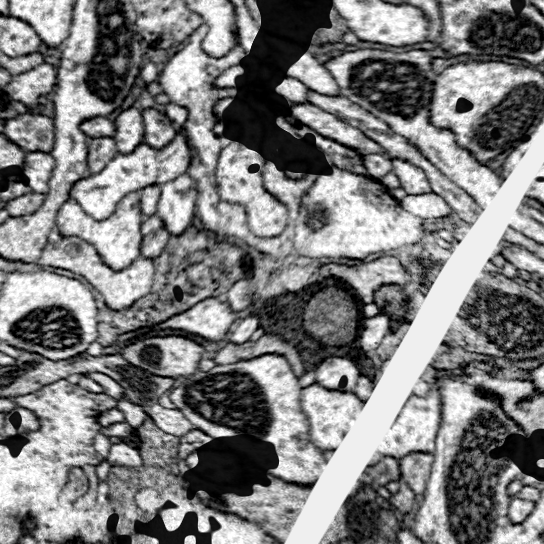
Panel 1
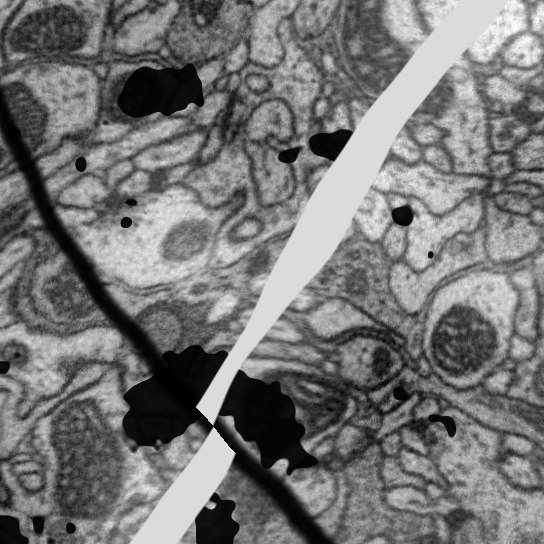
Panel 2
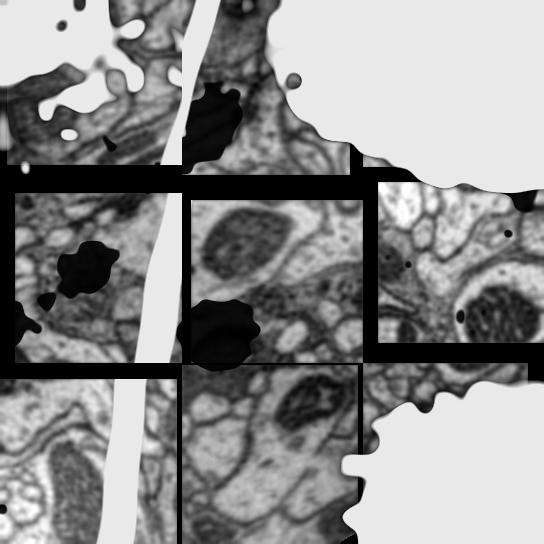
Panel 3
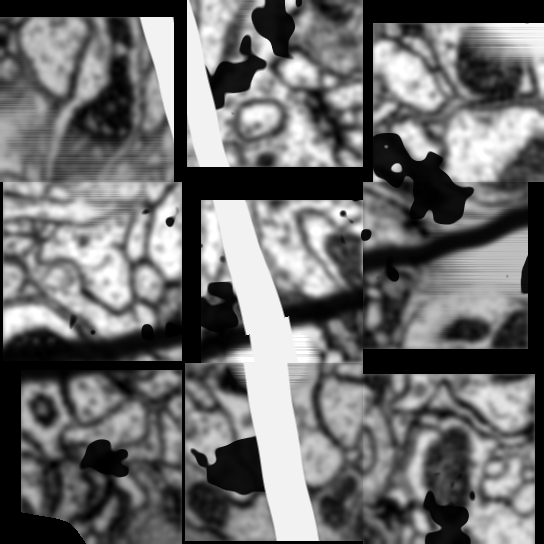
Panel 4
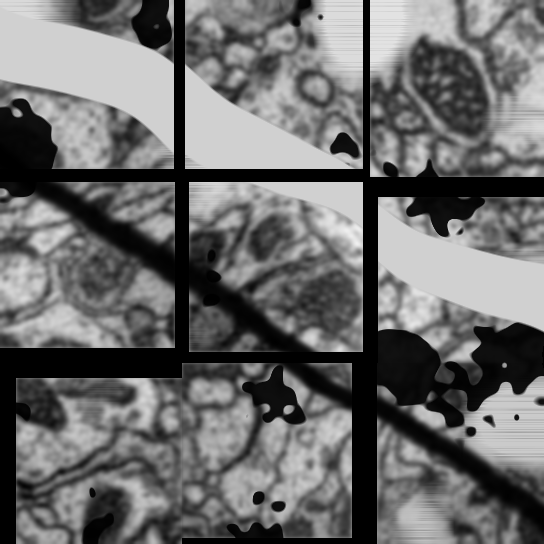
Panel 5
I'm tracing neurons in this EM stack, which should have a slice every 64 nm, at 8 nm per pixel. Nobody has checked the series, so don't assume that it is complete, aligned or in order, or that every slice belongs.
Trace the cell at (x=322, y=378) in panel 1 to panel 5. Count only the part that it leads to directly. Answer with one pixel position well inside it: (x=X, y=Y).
(x=206, y=393)

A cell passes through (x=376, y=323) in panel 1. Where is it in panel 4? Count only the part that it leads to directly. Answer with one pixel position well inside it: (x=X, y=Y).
(x=373, y=315)

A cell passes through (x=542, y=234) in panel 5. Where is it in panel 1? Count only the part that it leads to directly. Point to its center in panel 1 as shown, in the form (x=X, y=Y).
(x=25, y=206)

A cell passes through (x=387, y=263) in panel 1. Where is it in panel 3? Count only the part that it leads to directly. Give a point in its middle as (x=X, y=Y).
(x=135, y=305)

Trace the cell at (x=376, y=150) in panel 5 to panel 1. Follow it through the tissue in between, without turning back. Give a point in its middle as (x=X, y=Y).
(x=157, y=131)

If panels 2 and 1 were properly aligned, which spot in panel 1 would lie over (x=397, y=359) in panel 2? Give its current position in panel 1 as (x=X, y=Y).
(x=128, y=353)

